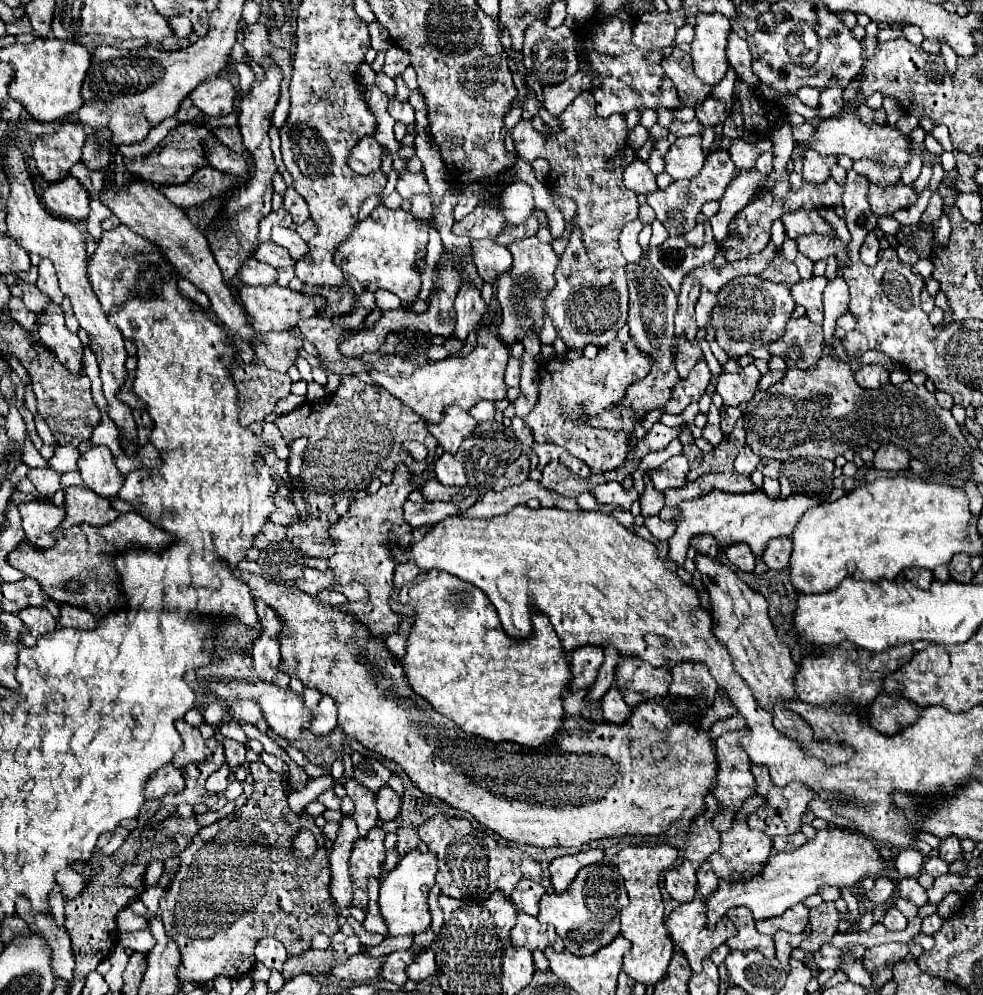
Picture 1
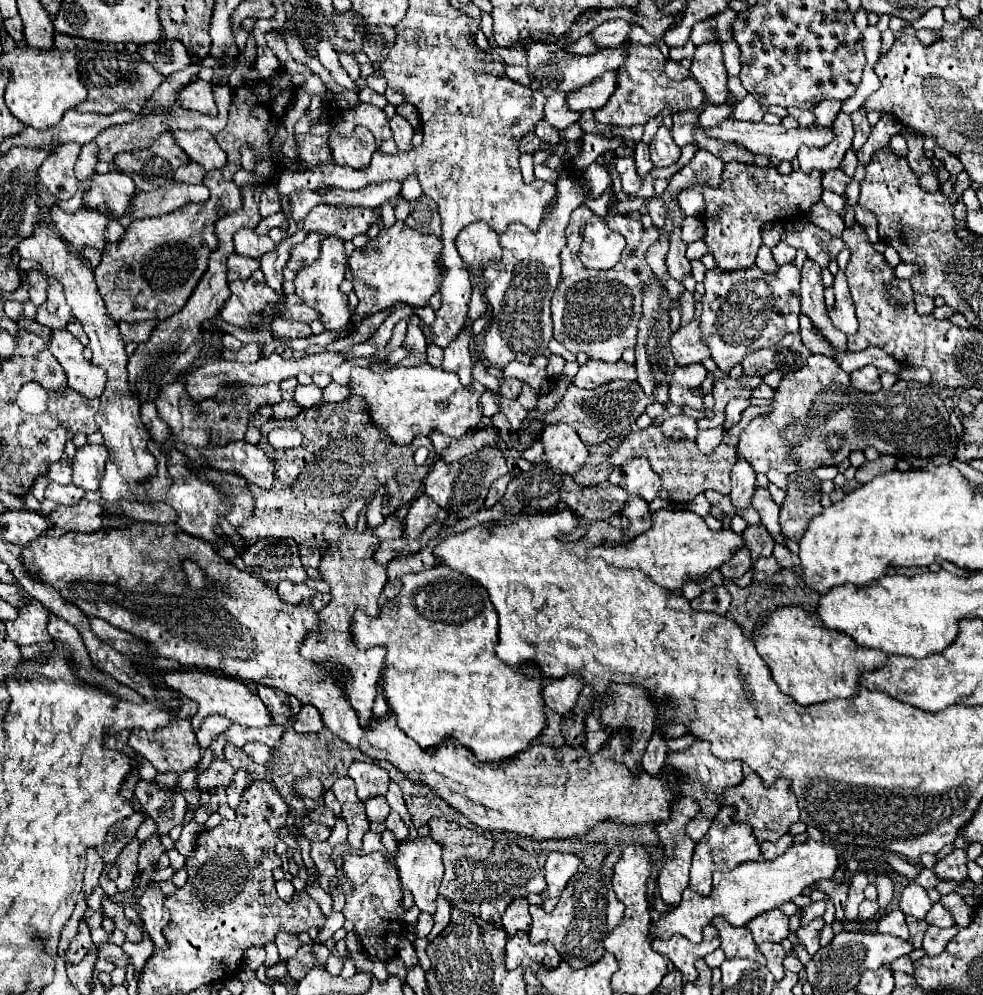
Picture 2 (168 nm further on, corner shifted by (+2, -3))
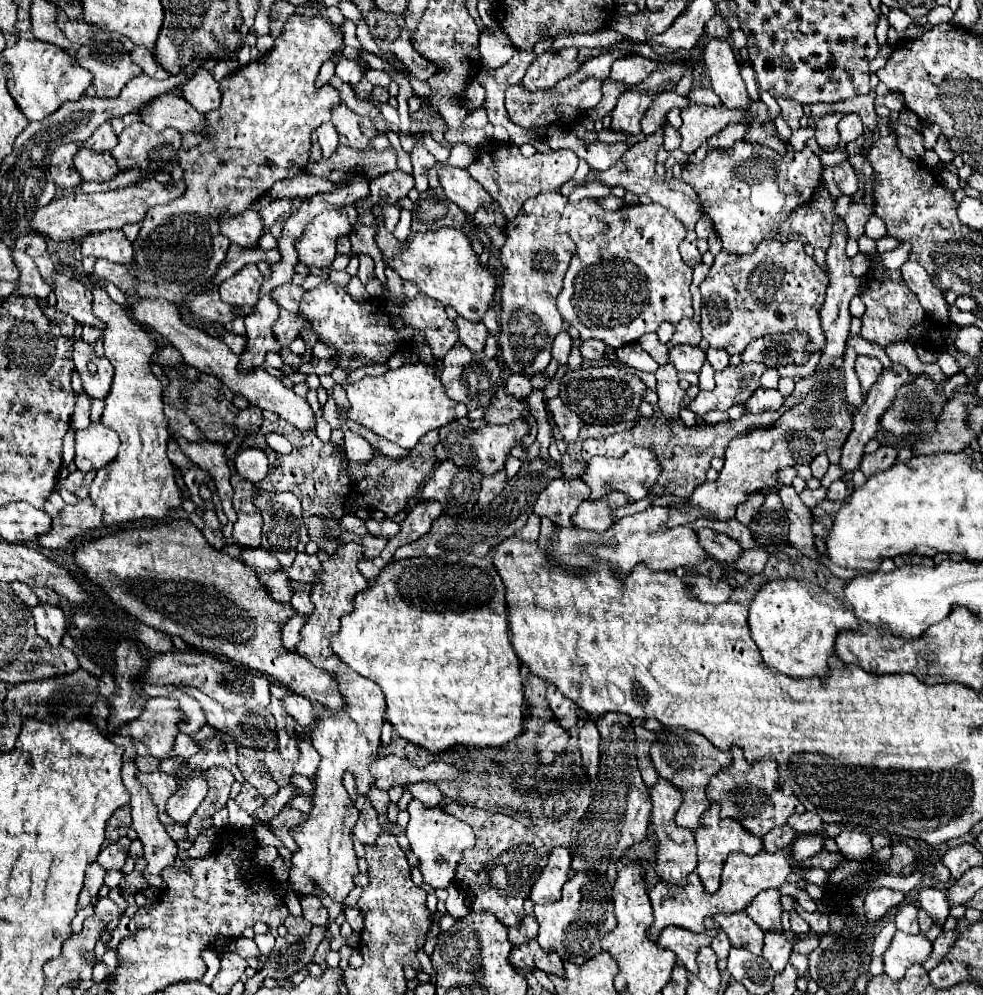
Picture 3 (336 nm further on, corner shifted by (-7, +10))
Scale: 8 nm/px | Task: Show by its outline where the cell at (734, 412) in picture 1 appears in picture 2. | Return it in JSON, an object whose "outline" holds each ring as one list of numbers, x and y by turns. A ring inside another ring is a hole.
{"outline":[[732,400,728,404,728,408,726,408,726,422,724,422,724,428,726,430,740,422,740,414,742,414,744,408,748,408,748,402,746,400]]}

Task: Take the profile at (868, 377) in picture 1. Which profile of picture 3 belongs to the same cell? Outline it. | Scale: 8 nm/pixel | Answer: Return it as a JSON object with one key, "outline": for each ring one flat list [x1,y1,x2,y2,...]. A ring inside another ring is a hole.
{"outline":[[857,355,855,373,857,373,859,383,865,391,871,389,871,385,877,381,877,375,881,375,881,371,883,371,883,365,879,363,879,359,873,359,867,355]]}

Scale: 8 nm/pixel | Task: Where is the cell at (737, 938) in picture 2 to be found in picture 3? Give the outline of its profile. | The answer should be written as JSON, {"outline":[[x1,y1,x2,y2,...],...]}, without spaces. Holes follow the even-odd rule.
{"outline":[[733,913,733,915,715,915,713,917,719,927,727,933,733,947,743,947,755,955,761,955,763,949,763,929,749,919,745,913]]}

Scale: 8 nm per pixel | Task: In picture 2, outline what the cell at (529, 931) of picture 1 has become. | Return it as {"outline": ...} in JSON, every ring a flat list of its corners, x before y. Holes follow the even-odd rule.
{"outline":[[518,932,512,936,506,944,506,968,512,970,516,966,530,966,534,972,540,968,540,964,546,964,550,968,556,968,562,962,560,952,552,948,548,942,532,944,528,932]]}

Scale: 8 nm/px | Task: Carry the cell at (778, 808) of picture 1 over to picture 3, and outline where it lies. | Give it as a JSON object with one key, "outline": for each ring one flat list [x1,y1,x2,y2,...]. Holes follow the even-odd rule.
{"outline":[[757,759,751,765,749,763,743,765,741,761,735,761,733,765,723,767,717,775,709,779,705,793,709,801,721,805,721,815,719,815,721,819,725,817,735,819,745,827,745,831,757,837,763,837,775,825,785,825,789,815,805,813,805,807,797,803,793,791,779,781,777,763,773,759]]}

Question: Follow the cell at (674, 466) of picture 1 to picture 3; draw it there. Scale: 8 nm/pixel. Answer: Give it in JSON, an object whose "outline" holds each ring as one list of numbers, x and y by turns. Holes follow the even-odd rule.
{"outline":[[633,447,621,459,613,459,613,457,591,459,587,463,581,479,591,489,589,499,601,499,601,497,607,497,609,491,619,491,619,493,627,495,629,503,635,503,649,493,649,487,655,483,657,475,659,475,659,467,657,467,657,459,653,459,653,453,645,451,641,447]]}

